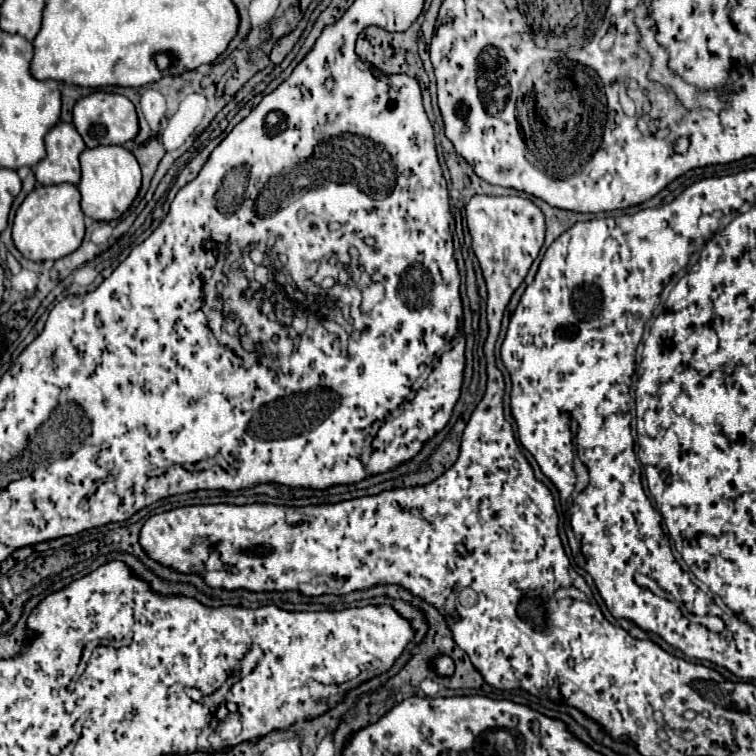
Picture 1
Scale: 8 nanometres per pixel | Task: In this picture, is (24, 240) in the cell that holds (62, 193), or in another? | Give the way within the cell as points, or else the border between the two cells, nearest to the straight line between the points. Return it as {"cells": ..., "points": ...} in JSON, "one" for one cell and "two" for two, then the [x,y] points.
{"cells":"one","points":[[47,209]]}

